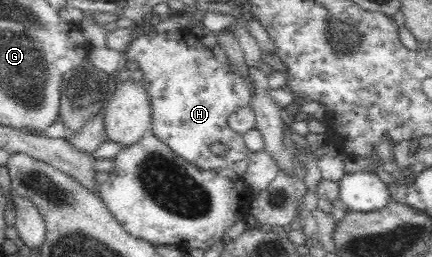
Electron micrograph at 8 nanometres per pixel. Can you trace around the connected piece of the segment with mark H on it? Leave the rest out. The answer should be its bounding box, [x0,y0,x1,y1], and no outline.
[123,29,252,170]

